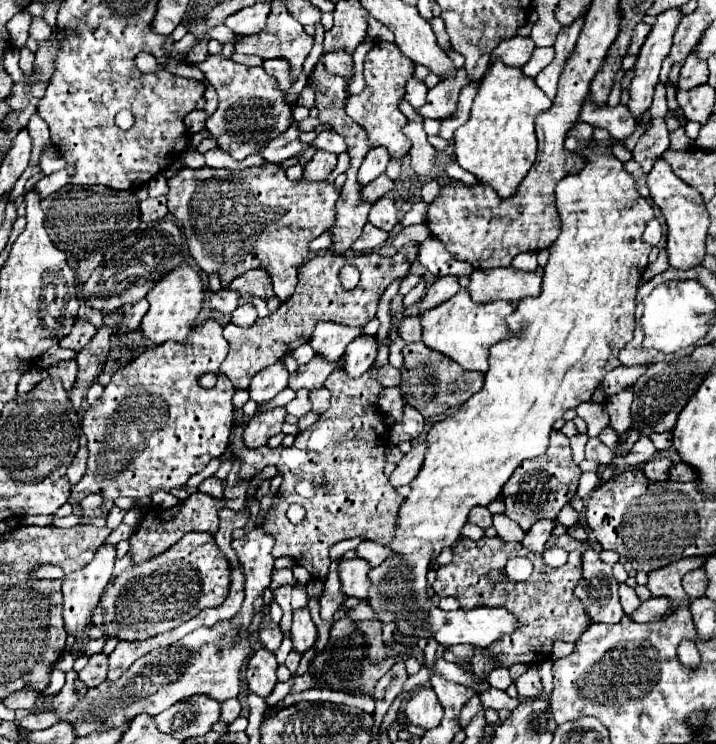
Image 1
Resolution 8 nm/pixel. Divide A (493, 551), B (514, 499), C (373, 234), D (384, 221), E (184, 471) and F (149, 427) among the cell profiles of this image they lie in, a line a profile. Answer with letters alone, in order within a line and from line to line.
A
B
C
D
E F

